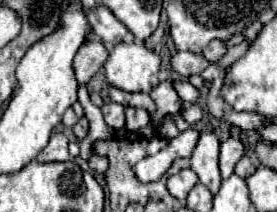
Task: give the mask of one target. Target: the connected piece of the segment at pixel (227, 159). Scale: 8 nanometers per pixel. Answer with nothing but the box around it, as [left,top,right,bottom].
[219,138,245,178]

